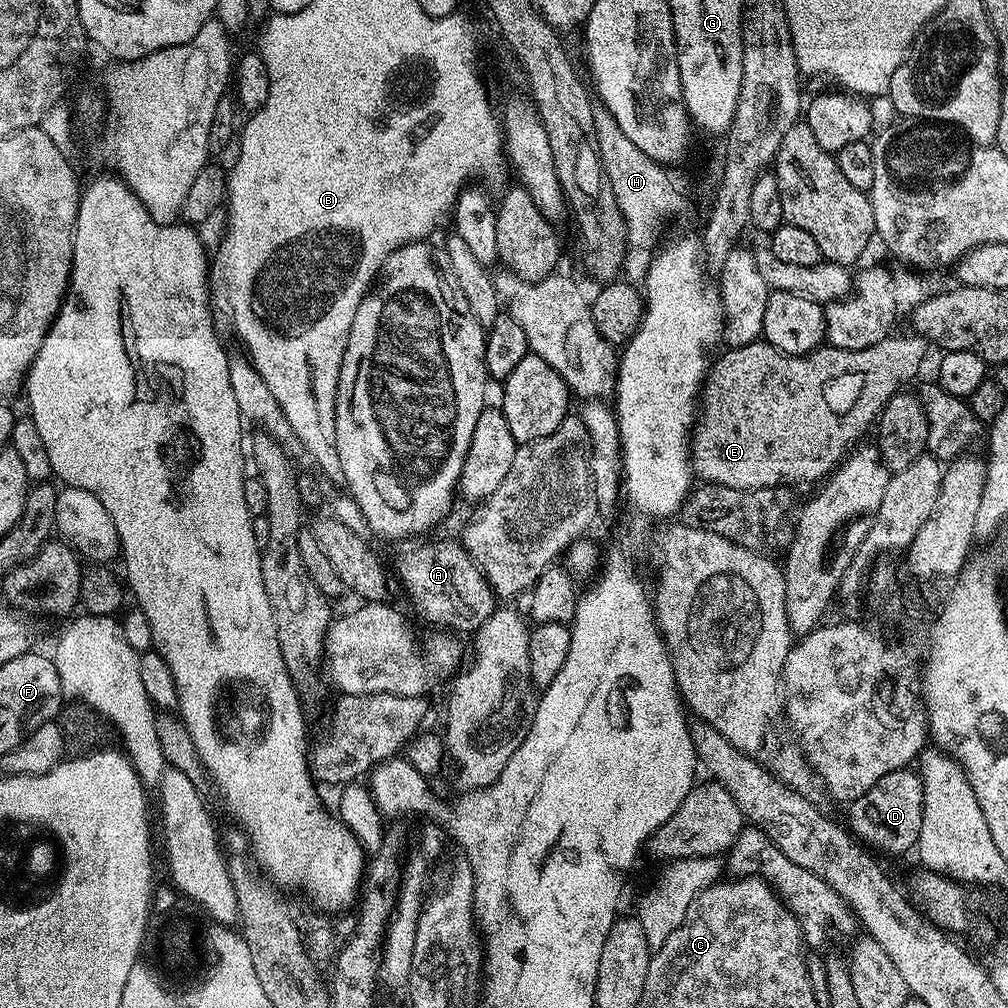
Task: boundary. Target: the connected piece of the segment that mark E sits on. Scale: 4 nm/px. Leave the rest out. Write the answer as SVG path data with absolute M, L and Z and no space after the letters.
M890 334L882 342L878 342L874 346L866 346L862 350L842 350L831 346L821 346L814 349L813 352L807 352L804 356L788 356L785 352L779 352L777 348L770 346L763 339L756 340L753 344L738 344L729 347L727 349L729 352L721 351L709 367L702 395L698 401L698 419L690 441L693 473L701 481L710 484L725 484L731 488L741 488L742 490L797 486L796 484L812 484L815 480L823 481L825 477L835 472L841 461L848 456L853 445L865 439L863 438L864 431L868 427L869 431L879 421L880 411L884 409L890 397L895 392L901 391L907 385L904 384L907 380L912 380L919 374L920 367L923 366L924 359L928 356L929 341L925 340L923 336L915 334L896 335Z

